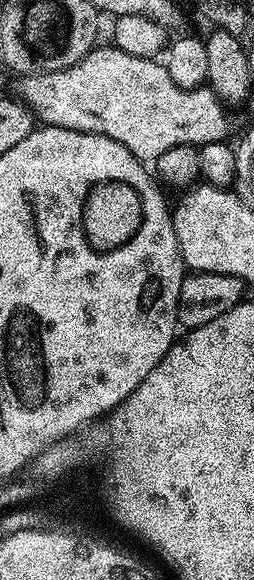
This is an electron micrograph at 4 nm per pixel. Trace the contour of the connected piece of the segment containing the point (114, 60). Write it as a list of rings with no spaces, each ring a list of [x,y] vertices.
[[[95,46],[82,60],[75,62],[75,66],[54,72],[31,72],[18,79],[21,81],[17,84],[16,95],[42,125],[53,130],[66,128],[106,136],[127,146],[133,157],[142,162],[155,162],[175,146],[200,146],[228,137],[227,110],[212,88],[180,88],[175,86],[168,67],[160,59],[135,58],[112,46],[101,47]]]

